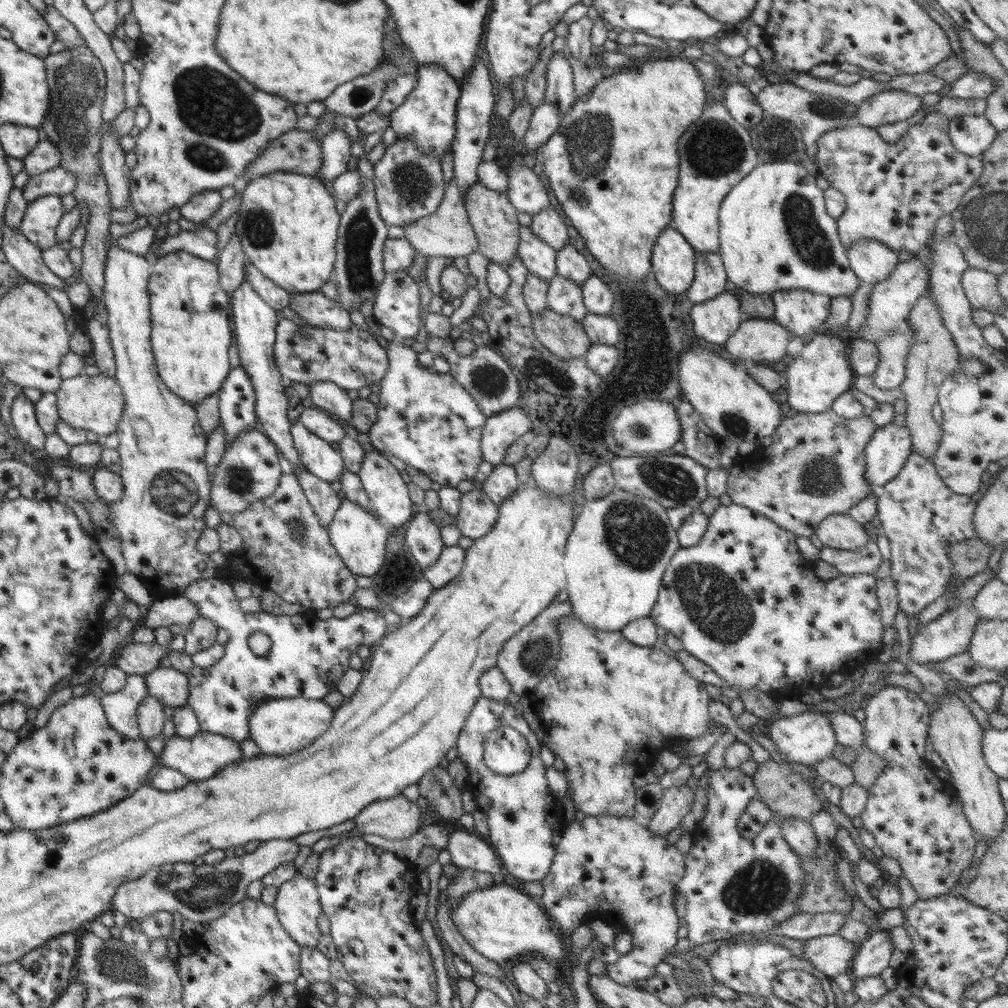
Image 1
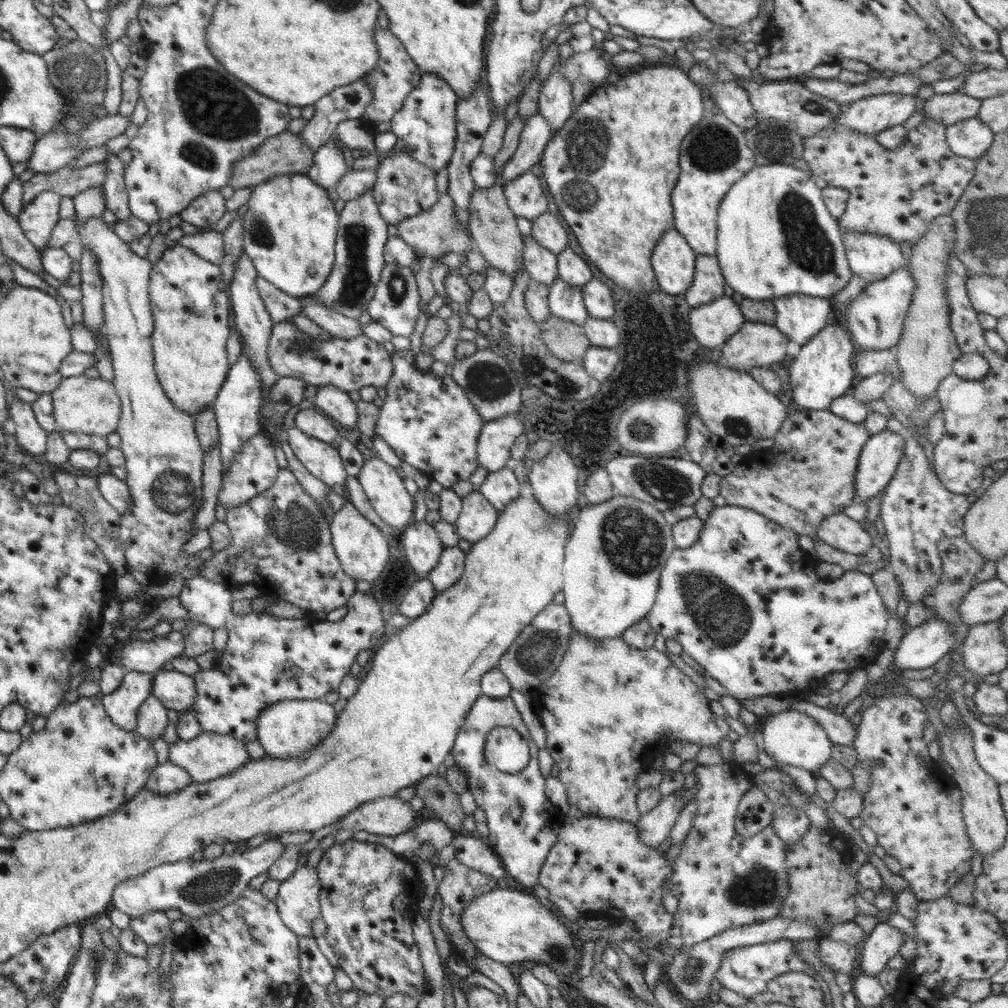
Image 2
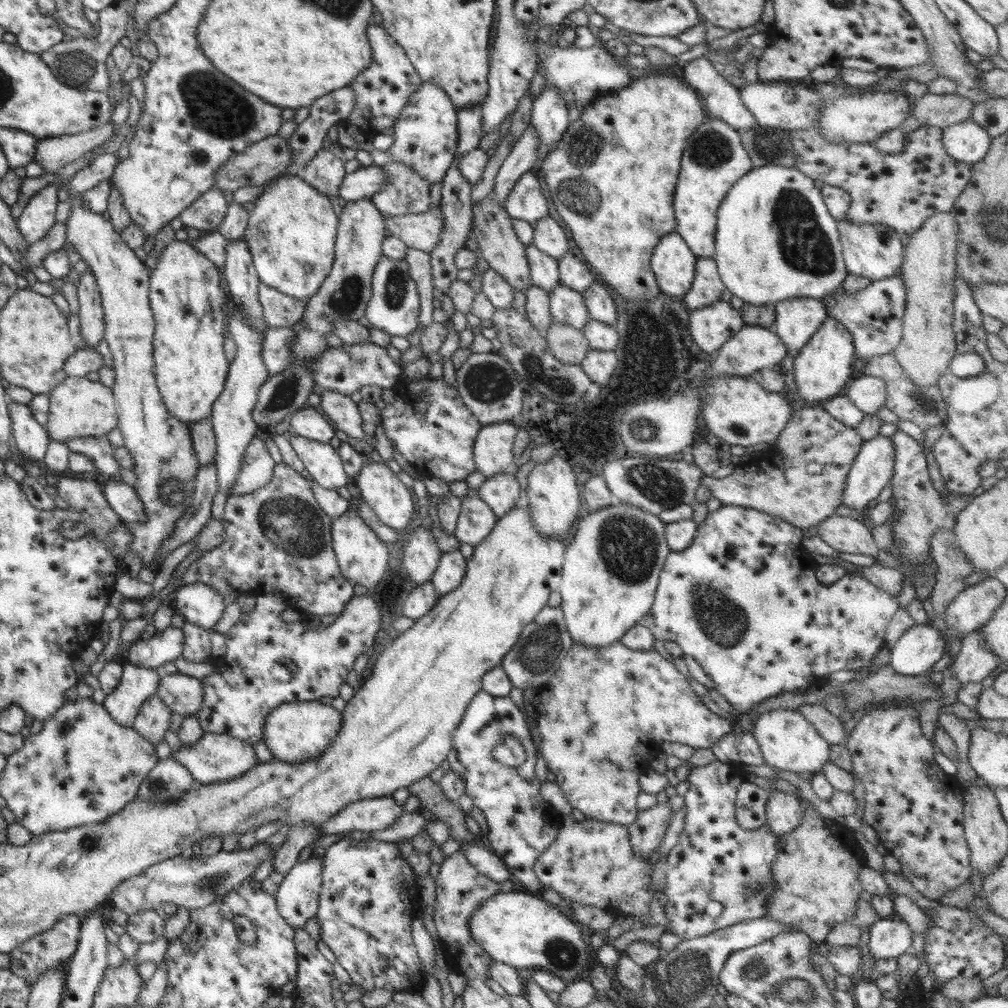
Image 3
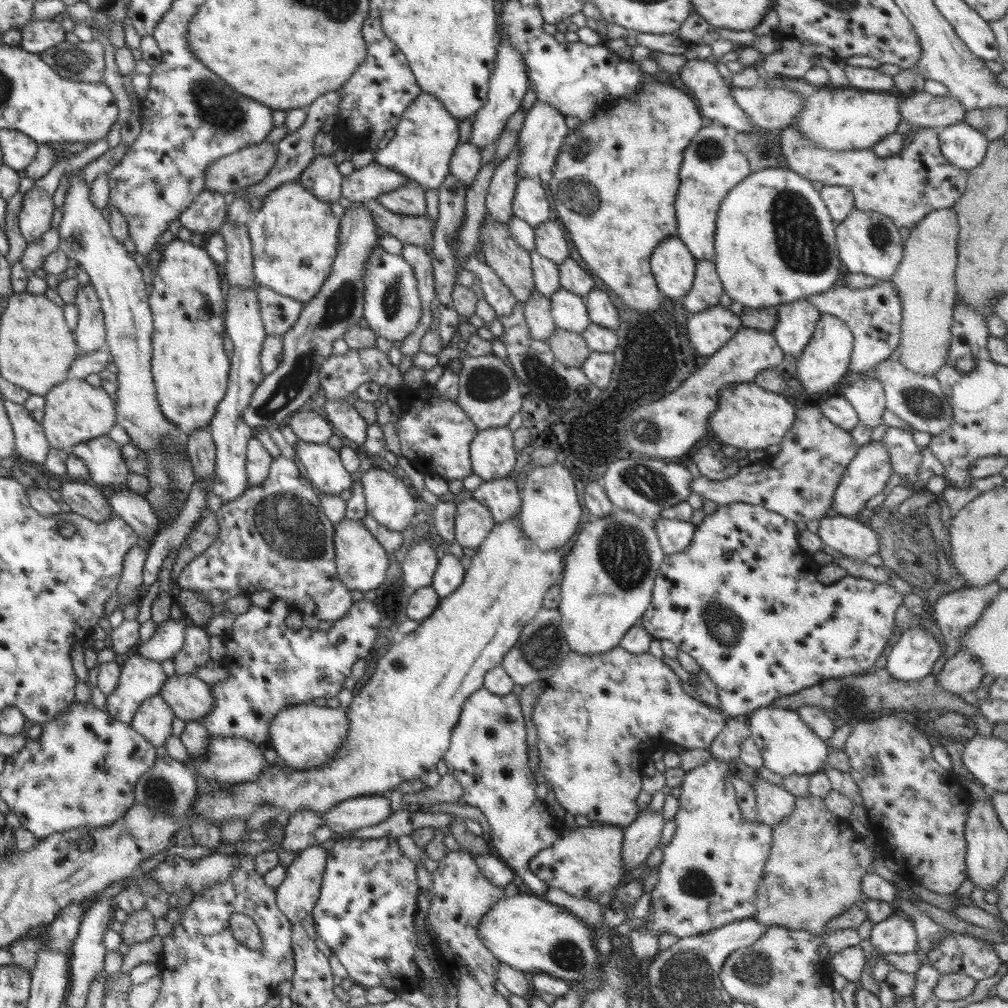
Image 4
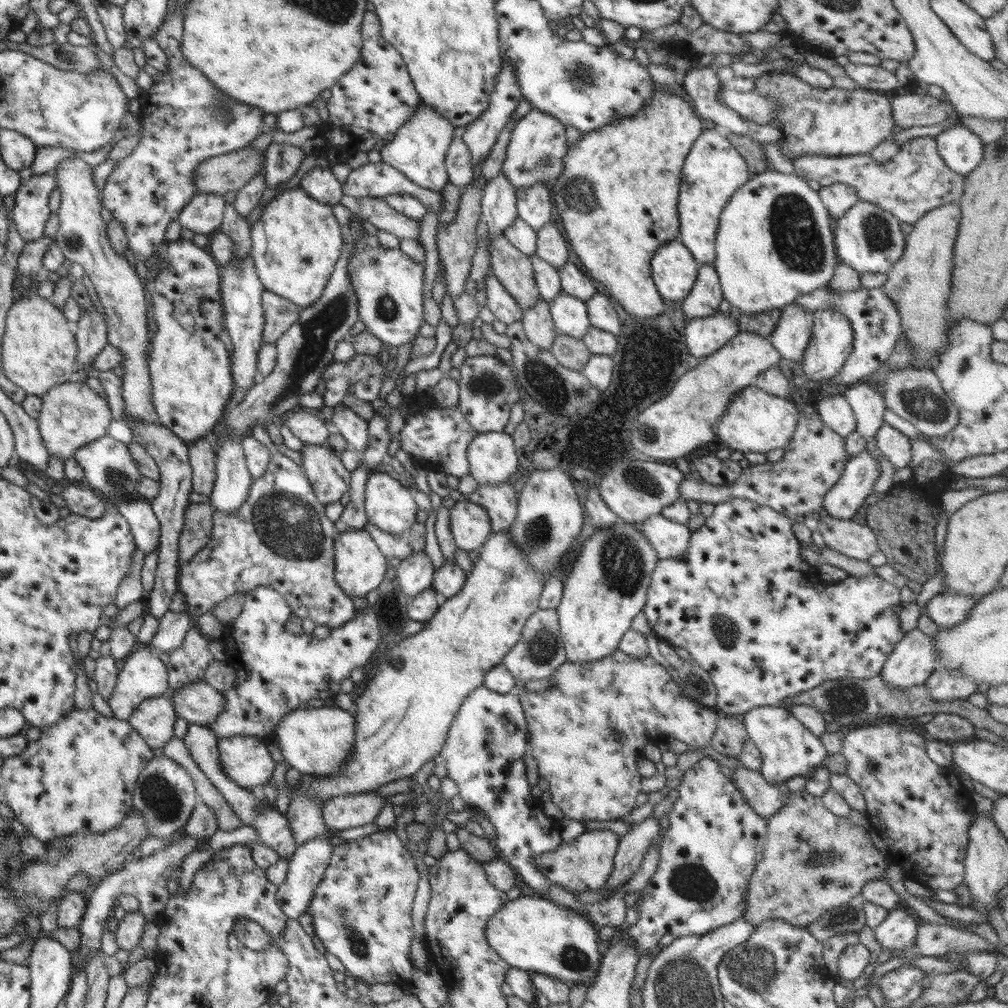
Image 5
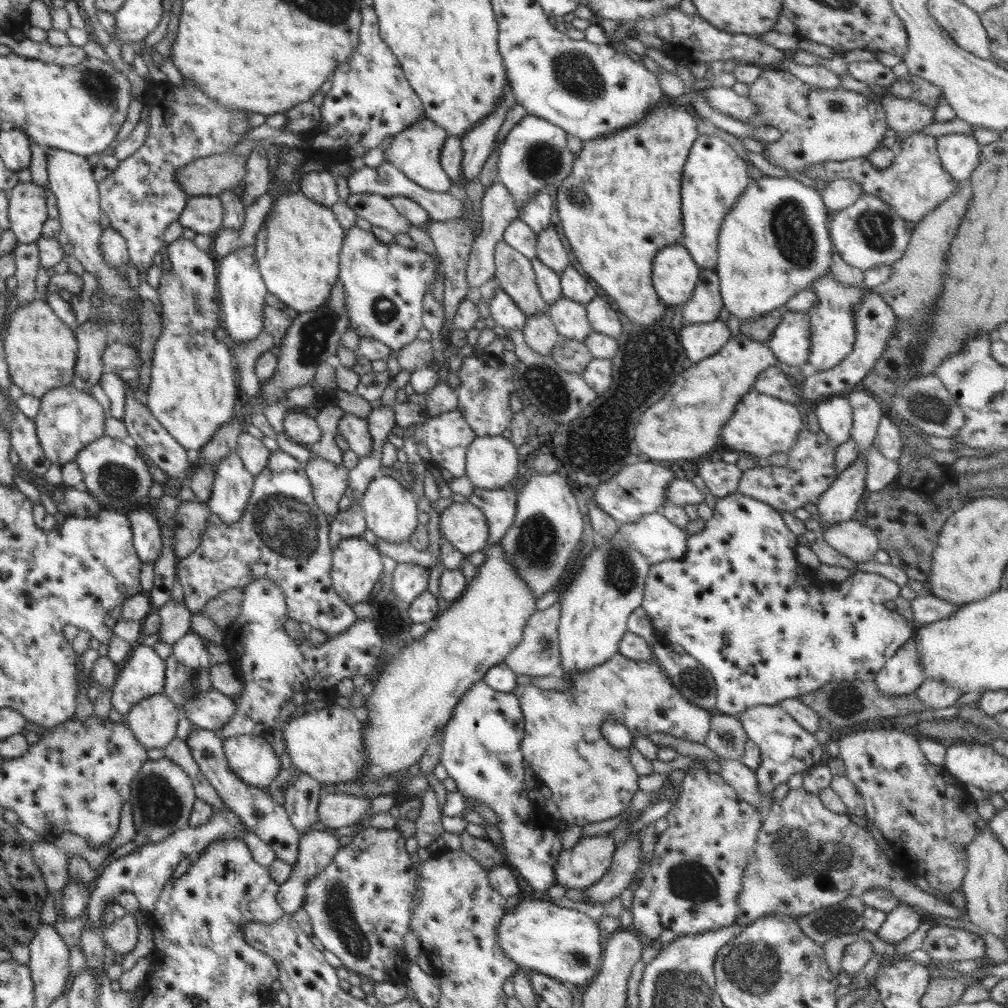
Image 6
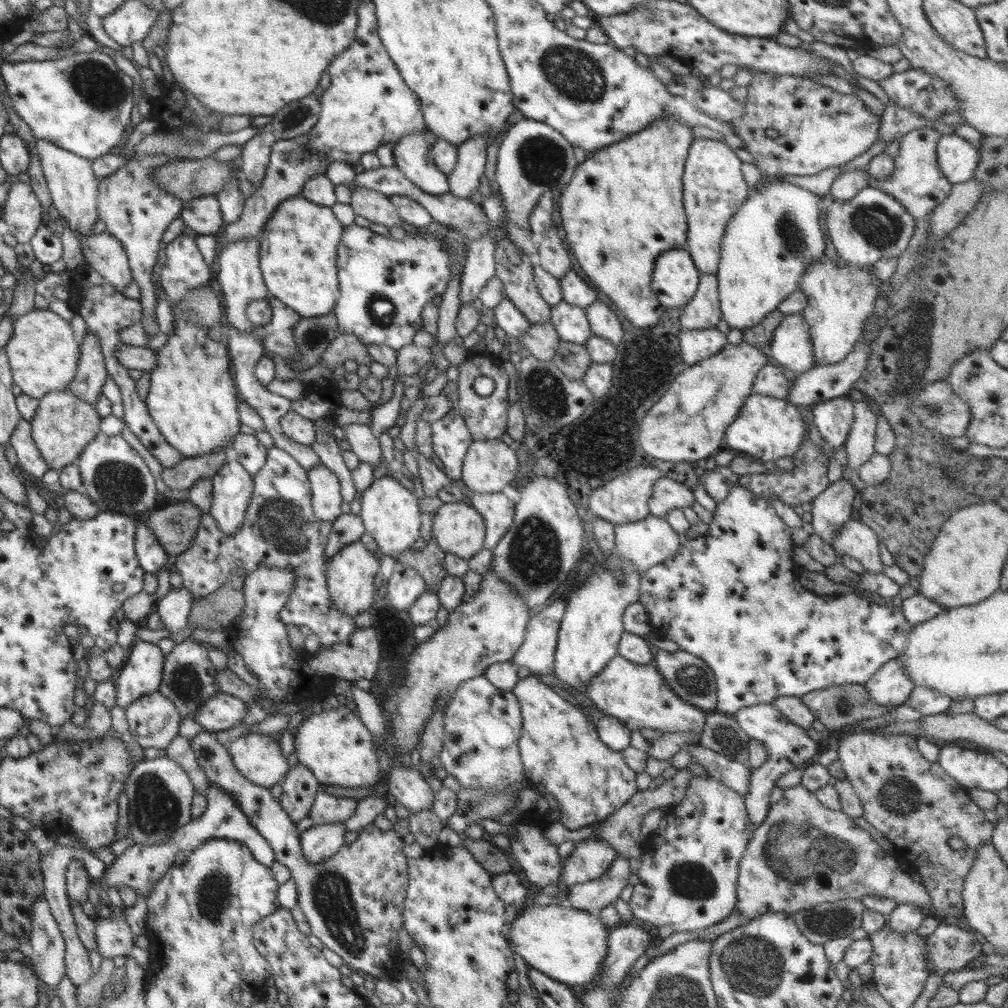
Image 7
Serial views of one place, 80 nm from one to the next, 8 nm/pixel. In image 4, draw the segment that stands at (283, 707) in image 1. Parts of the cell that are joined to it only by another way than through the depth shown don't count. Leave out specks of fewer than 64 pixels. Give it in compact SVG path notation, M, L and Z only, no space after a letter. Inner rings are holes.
M313 702L301 705L292 705L283 708L274 715L269 724L269 738L272 742L269 744L278 754L278 759L282 759L287 767L298 771L310 770L312 768L322 768L328 764L328 760L334 760L334 754L338 747L346 740L349 731L349 720L344 708L319 706Z

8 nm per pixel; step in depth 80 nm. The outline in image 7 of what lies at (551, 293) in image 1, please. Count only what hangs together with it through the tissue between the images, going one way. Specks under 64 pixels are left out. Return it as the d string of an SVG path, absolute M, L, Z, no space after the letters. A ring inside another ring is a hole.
M564 300L558 306L551 308L551 318L551 324L559 334L561 341L585 346L593 335L585 316L585 310L567 304Z

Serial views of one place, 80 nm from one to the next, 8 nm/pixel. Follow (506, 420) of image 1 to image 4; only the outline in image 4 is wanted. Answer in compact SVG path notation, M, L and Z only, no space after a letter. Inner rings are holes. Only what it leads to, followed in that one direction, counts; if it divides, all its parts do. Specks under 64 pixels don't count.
M508 427L479 430L470 443L473 473L483 481L501 479L513 473L517 457L513 433Z

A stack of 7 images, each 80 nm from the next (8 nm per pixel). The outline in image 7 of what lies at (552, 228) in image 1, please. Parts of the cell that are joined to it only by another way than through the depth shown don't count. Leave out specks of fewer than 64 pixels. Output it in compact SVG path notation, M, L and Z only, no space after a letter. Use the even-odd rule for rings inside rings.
M548 229L543 233L543 240L538 246L537 253L540 256L540 266L550 273L550 276L556 277L556 280L562 280L571 269L572 260L556 230Z

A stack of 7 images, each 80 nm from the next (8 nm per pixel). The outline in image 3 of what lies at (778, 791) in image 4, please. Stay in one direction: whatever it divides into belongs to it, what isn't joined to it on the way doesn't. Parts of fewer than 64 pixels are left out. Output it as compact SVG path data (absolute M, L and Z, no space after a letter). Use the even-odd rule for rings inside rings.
M786 792L768 793L766 801L766 823L771 832L778 838L788 835L802 819L802 807L798 798Z

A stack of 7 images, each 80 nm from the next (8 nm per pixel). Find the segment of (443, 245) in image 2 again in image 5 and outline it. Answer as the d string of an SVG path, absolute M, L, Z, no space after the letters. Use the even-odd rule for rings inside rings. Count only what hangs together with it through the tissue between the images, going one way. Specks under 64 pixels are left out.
M344 194L339 203L348 207L354 216L371 222L376 228L385 230L400 240L407 238L419 241L421 222L403 219L402 215L381 197L354 198Z

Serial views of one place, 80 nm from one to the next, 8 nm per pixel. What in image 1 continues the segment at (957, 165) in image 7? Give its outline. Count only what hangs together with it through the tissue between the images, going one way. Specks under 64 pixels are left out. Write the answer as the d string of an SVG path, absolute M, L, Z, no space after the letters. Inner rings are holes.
M955 116L949 120L952 144L968 156L982 157L983 152L996 140L997 130L984 116Z

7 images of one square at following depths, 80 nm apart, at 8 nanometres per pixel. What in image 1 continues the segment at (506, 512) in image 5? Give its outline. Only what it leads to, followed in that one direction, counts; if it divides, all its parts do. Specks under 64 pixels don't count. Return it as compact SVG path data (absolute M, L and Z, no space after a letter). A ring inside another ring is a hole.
M503 462L494 465L492 472L482 484L482 490L488 498L498 507L503 500L522 486L513 466L505 465Z

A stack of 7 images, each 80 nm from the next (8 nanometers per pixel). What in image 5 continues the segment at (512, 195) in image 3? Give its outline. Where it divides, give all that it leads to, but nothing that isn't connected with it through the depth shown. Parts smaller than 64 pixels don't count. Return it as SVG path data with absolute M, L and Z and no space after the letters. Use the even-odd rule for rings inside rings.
M536 183L523 189L515 191L517 196L517 213L521 218L529 224L536 232L542 228L543 224L550 221L552 216L552 192L549 187Z

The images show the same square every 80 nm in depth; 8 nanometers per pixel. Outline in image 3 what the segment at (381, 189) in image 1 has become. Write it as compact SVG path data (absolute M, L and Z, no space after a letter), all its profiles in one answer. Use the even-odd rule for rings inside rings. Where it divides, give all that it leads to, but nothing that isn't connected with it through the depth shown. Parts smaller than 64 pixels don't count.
M391 162L383 166L386 184L382 190L371 196L371 201L383 216L400 216L426 212L430 208L430 183L424 180L413 168L404 163Z

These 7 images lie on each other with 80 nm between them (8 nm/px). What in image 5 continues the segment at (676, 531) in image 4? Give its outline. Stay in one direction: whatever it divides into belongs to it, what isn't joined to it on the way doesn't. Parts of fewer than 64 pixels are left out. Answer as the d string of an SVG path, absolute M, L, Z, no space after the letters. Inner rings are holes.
M661 514L649 516L644 522L635 525L657 552L659 559L682 556L689 547L691 530L687 525L668 520Z

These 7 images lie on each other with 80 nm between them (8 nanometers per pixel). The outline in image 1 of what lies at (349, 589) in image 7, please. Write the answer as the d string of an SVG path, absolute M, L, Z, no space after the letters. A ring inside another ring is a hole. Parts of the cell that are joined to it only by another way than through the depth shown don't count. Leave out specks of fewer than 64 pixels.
M341 499L340 506L336 511L332 521L327 527L329 532L329 539L332 546L336 549L338 556L344 561L344 566L356 576L374 576L380 566L384 564L384 558L386 558L386 542L388 542L387 528L377 519L372 516L365 508L362 508L359 504L348 499Z

